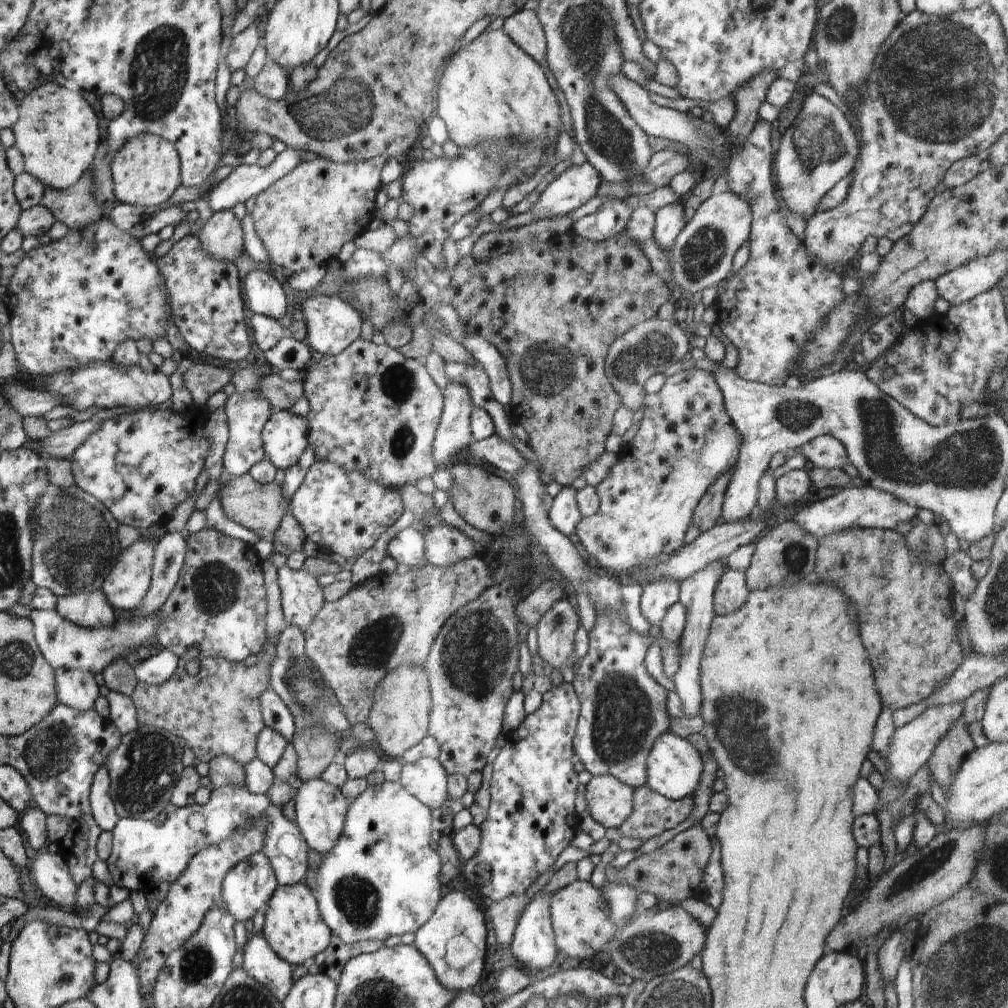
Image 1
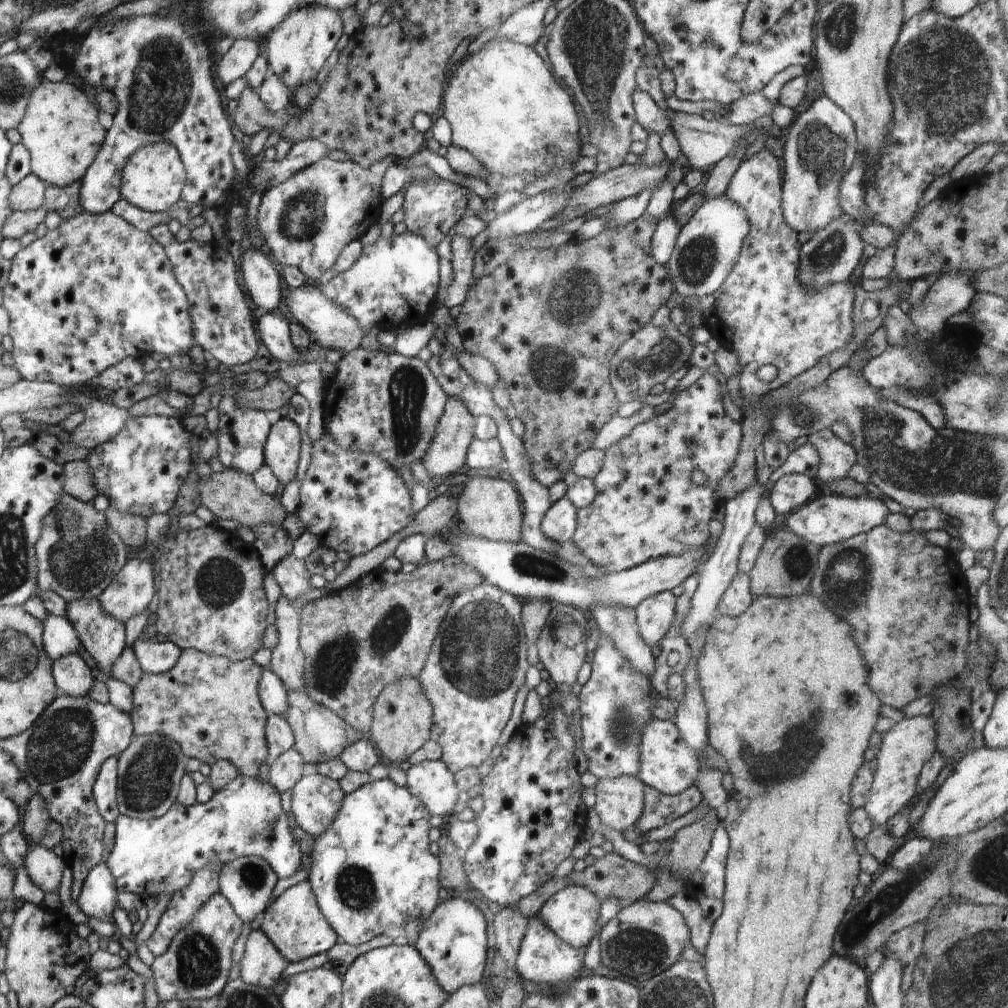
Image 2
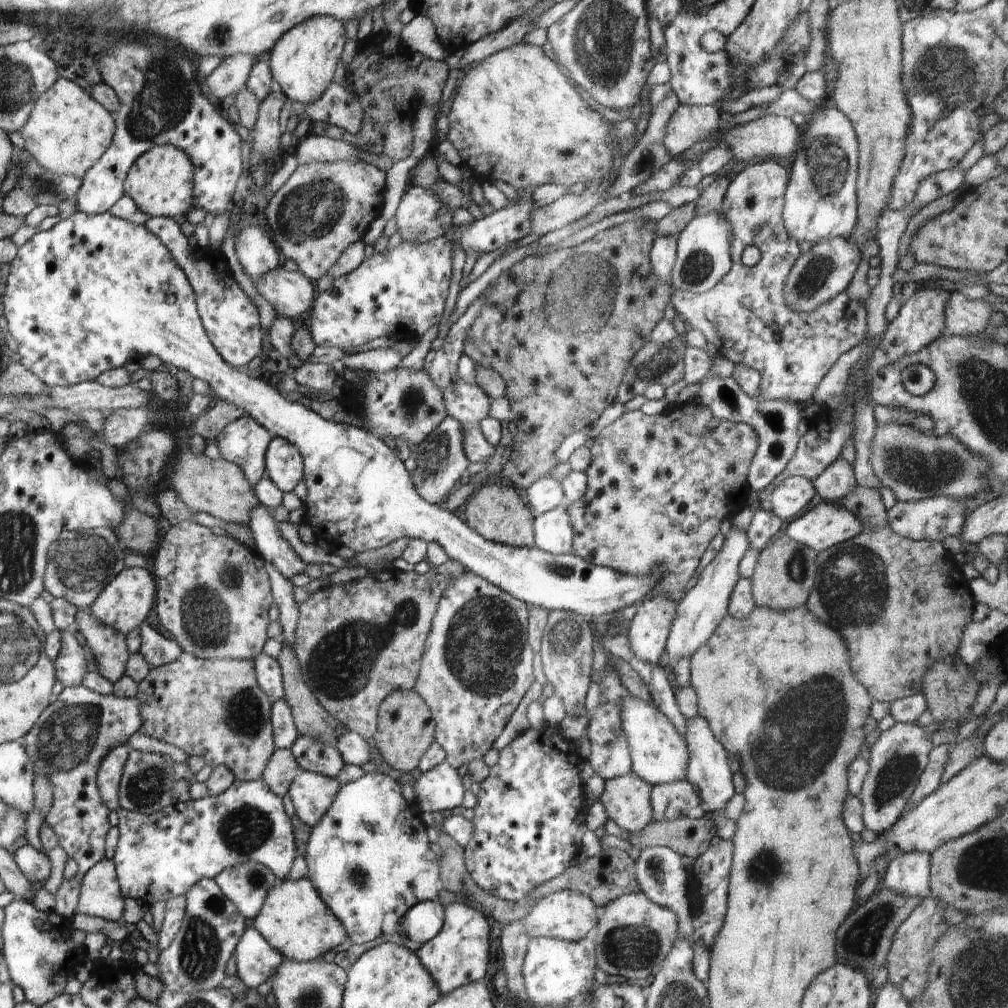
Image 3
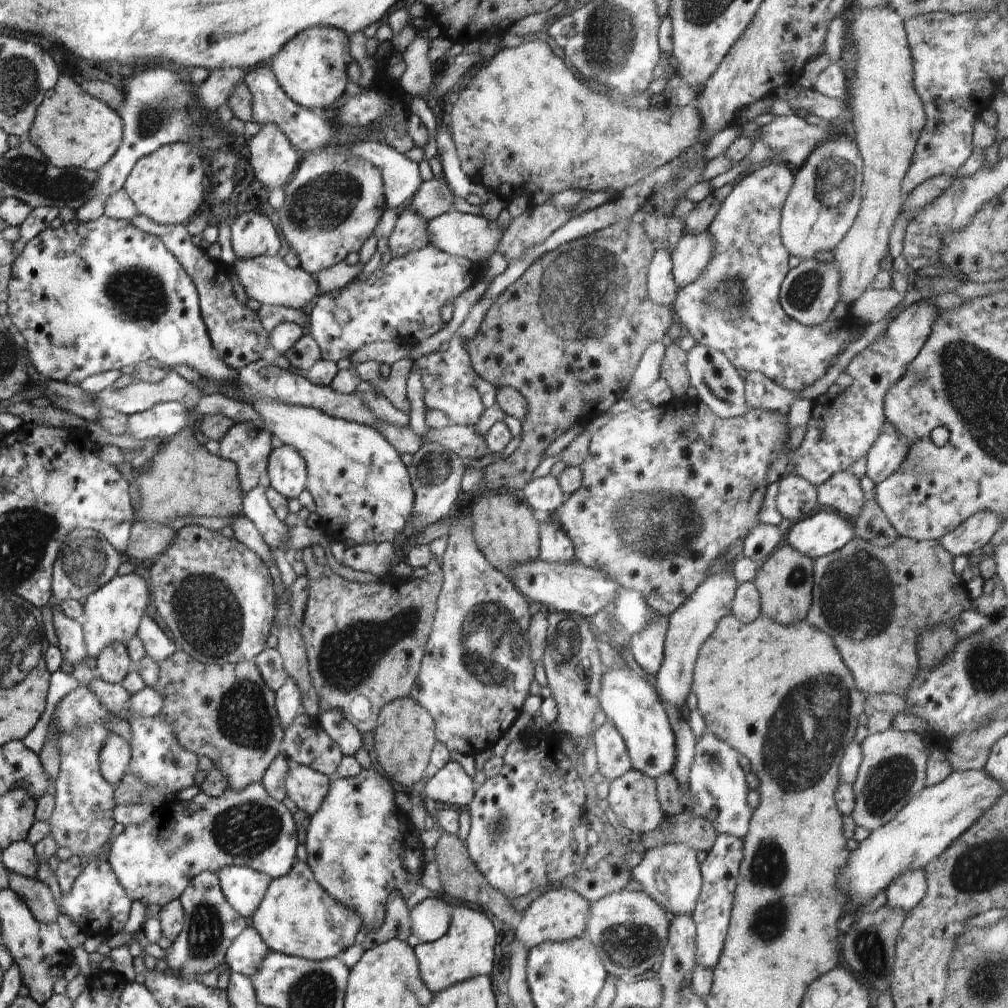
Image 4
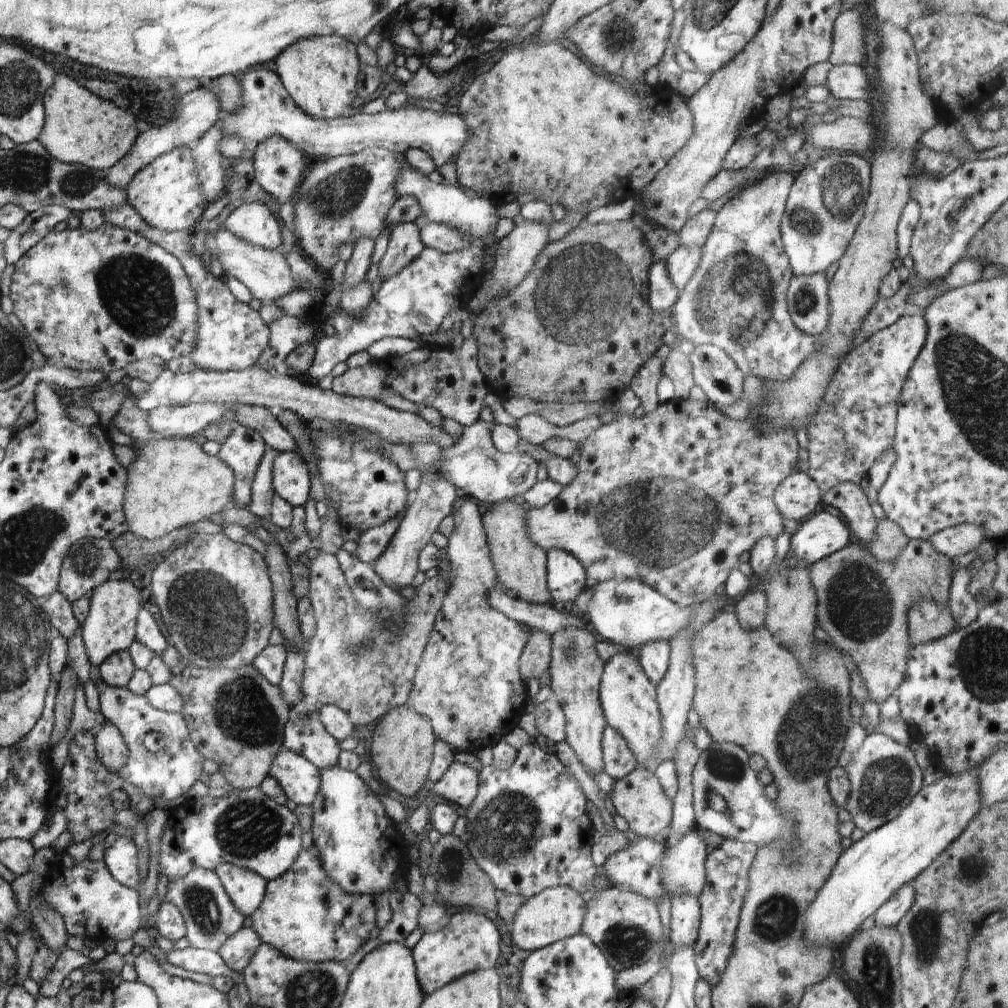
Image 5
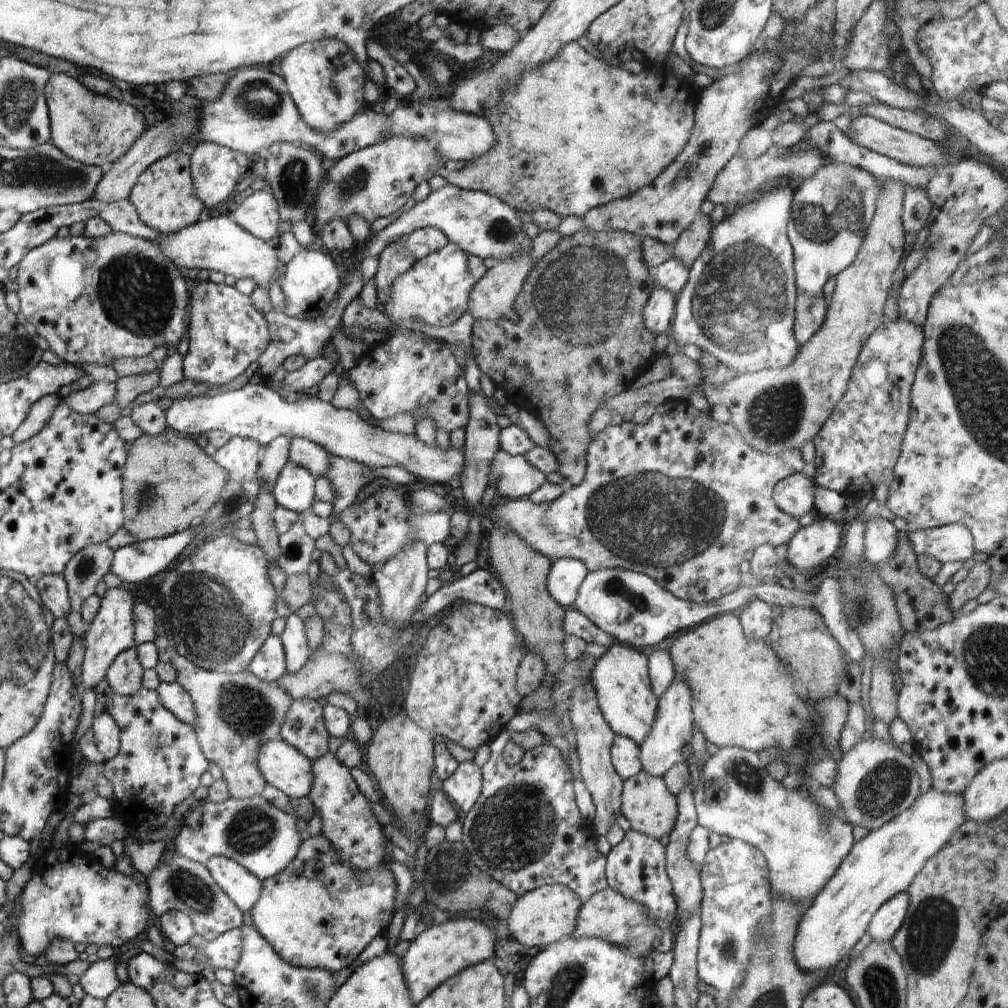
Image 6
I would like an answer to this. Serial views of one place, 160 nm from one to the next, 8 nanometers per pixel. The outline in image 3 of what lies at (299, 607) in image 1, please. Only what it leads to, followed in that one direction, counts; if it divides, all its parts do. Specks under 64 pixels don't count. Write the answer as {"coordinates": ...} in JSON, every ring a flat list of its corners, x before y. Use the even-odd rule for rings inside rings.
{"coordinates":[[259,504,251,511,248,527,254,540,254,547,262,558,273,564,284,578,292,580,296,574,304,573,307,564,286,540,280,537,277,524,265,506]]}

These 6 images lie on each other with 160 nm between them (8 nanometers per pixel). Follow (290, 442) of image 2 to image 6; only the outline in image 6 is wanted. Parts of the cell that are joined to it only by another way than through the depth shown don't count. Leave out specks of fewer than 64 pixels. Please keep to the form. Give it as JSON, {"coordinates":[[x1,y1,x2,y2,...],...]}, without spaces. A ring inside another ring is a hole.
{"coordinates":[[288,460,272,488,277,506,300,516,310,512,315,502,315,482,316,479,306,468]]}

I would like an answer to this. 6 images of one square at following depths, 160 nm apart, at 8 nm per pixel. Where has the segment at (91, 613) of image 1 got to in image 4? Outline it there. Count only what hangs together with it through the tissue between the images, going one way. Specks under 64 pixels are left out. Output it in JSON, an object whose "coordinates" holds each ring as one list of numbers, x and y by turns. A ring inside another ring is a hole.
{"coordinates":[[124,643,112,644,96,657,95,673,98,678,109,683,119,683,133,669,128,646]]}

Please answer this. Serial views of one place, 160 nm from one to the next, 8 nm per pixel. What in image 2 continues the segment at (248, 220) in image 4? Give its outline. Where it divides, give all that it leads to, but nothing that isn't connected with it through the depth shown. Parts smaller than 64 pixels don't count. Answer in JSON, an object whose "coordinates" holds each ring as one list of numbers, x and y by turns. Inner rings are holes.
{"coordinates":[[255,246,240,256,242,278,260,313,275,313,282,299,278,268]]}

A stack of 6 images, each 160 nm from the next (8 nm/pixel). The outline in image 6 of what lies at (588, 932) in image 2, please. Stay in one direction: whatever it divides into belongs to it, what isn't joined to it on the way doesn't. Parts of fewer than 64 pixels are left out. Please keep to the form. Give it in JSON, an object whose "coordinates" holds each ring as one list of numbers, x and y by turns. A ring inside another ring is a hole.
{"coordinates":[[545,885,522,896,517,896,508,920,513,940,522,946,546,949,550,944,571,937,576,927,578,912,583,902,568,886]]}

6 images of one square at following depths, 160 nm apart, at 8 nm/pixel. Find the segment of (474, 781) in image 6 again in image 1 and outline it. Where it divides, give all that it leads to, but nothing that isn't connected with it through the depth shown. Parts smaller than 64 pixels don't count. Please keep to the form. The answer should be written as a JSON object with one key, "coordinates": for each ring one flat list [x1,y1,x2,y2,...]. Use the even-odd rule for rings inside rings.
{"coordinates":[[422,757,404,764,399,781,406,792,432,810,440,808,448,799,448,774,437,758]]}

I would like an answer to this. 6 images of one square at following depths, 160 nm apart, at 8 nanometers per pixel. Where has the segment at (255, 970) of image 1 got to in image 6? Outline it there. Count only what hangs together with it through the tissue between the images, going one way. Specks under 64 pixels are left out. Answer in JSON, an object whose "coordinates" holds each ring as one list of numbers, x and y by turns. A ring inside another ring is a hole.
{"coordinates":[[236,928,224,932,221,936,205,943,202,947,204,960,209,968,229,969,232,971,238,964,242,950,242,930]]}

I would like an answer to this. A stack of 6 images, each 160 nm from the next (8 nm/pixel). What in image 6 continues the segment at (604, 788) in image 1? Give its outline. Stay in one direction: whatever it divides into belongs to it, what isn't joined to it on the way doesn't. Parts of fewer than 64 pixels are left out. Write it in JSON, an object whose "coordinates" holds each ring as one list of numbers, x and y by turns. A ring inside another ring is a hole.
{"coordinates":[[641,771,624,781,620,796,620,813,628,819,632,831,665,841,670,836,679,814,677,796,674,796,663,778,650,776]]}

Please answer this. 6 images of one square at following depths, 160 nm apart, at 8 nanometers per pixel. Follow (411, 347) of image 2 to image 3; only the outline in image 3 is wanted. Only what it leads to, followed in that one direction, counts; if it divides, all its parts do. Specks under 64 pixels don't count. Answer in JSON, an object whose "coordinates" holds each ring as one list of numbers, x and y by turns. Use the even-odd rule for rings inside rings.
{"coordinates":[[372,349,366,352,346,355,343,360,346,367,355,371,378,371,395,369,400,366,403,356,396,349]]}

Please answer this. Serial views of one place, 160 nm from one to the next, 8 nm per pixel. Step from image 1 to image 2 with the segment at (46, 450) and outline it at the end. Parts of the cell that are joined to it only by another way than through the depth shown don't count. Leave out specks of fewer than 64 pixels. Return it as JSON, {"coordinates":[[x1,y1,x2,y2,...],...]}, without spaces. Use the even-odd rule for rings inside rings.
{"coordinates":[[92,396,85,410,84,422,70,433,69,446,93,450,122,432,130,418,128,409,120,408,107,400,103,401]]}

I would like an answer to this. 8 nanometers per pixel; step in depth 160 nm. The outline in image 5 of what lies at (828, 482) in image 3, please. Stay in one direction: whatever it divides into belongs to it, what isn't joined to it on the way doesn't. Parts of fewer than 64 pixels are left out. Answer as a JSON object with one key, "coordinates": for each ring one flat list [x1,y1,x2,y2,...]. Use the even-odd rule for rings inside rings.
{"coordinates":[[841,482,822,495,822,502,842,512,852,532,866,545,872,542,878,519,874,517,866,493,859,484]]}

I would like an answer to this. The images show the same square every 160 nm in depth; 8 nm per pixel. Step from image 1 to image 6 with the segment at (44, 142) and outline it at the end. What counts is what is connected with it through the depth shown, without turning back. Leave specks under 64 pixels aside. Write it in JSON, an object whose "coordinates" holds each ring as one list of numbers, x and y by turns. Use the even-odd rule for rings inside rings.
{"coordinates":[[54,74,46,86,51,142,66,156,81,164,107,168,121,160,144,134,144,116,124,102,92,94,66,74]]}

